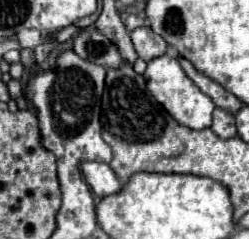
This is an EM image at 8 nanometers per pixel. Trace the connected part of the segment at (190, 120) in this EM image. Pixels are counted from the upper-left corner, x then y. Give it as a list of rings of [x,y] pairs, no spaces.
[[[161,55],[153,61],[149,61],[147,71],[145,71],[145,81],[147,81],[147,89],[155,97],[155,101],[159,101],[165,107],[165,111],[179,125],[185,125],[189,129],[207,129],[207,127],[211,127],[211,113],[215,109],[213,101],[205,93],[201,93],[199,87],[185,75],[185,71],[181,69],[181,65],[175,57]]]

